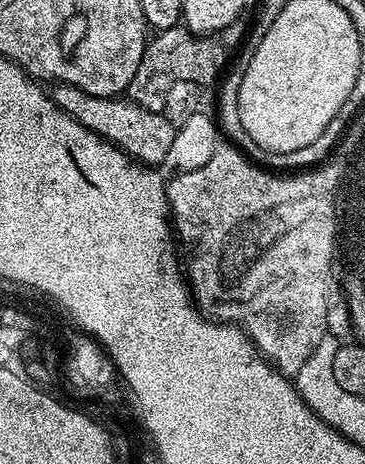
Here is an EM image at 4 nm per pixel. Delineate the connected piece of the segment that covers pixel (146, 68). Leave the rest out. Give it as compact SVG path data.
M233 22L216 37L202 37L192 33L184 25L156 32L143 49L145 58L143 66L135 69L135 77L131 77L128 98L148 111L164 112L167 105L167 89L171 89L175 81L195 81L202 85L213 82L216 84L230 62L231 52L242 42L243 27L240 25L240 22Z

